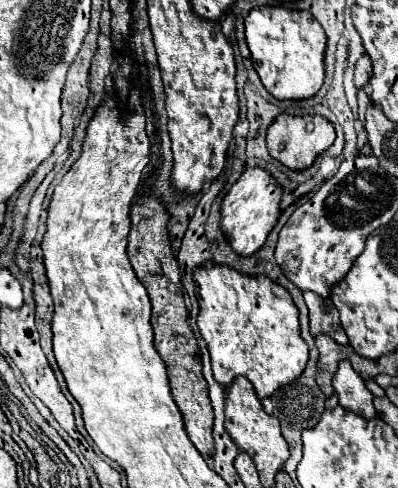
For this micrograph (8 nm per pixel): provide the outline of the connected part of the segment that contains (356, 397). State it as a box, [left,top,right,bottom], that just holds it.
[334,360,374,418]

